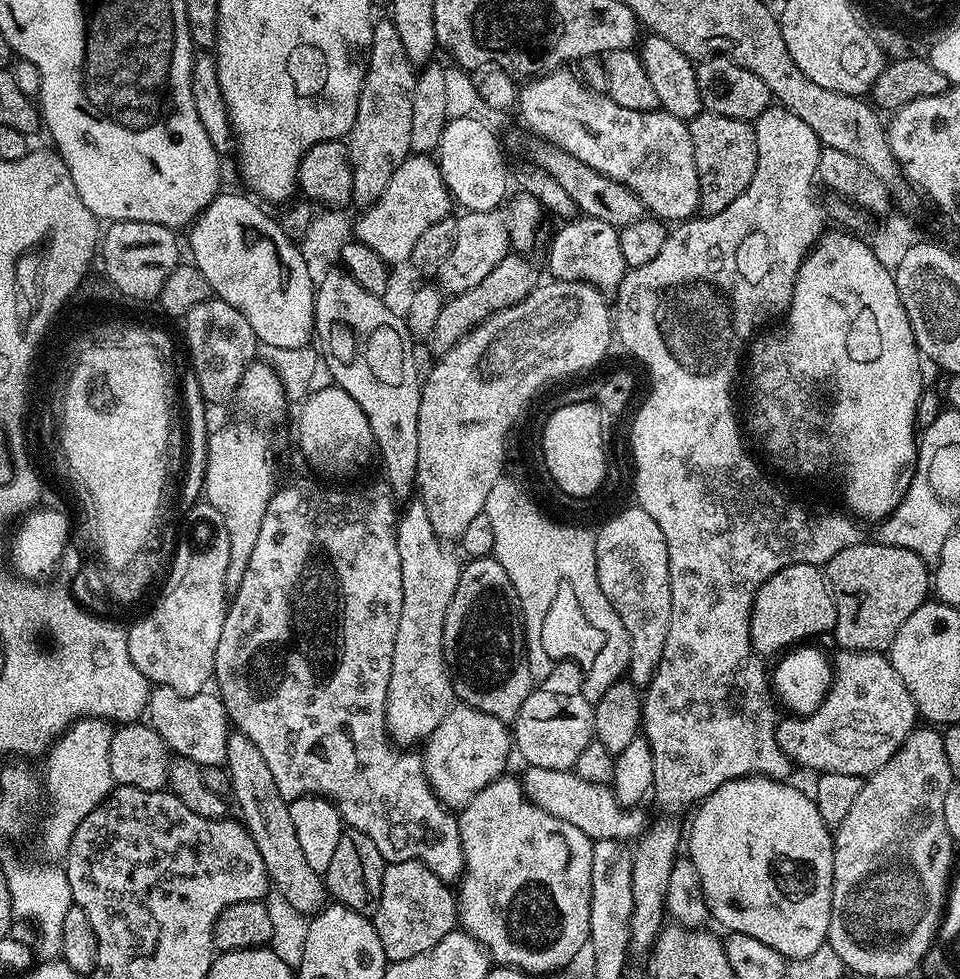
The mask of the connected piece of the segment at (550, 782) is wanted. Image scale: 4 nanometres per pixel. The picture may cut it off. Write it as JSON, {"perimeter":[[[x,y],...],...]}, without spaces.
{"perimeter":[[[545,768],[523,769],[522,783],[528,800],[534,802],[546,814],[554,814],[554,818],[562,818],[562,822],[570,822],[570,826],[578,826],[582,834],[586,834],[593,842],[597,840],[618,840],[632,842],[643,833],[646,819],[636,806],[625,806],[616,801],[607,784],[586,782],[586,778],[578,778],[574,770],[546,770]]]}

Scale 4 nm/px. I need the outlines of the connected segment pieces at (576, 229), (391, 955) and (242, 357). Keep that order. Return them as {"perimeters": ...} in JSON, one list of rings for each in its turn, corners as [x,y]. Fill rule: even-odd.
{"perimeters":[[[[583,214],[560,224],[548,248],[548,268],[558,280],[585,280],[601,290],[615,290],[626,275],[620,233],[610,222]]],[[[407,860],[406,862],[394,862],[388,864],[382,874],[382,898],[378,902],[378,910],[374,917],[376,933],[382,942],[382,950],[388,956],[389,961],[405,960],[414,958],[414,954],[422,954],[425,950],[430,950],[446,934],[450,934],[458,924],[458,900],[453,889],[449,885],[443,884],[420,860]]],[[[210,298],[206,302],[198,302],[194,310],[187,312],[182,324],[184,340],[192,355],[190,368],[197,376],[204,400],[209,405],[231,401],[236,395],[242,374],[257,359],[258,341],[254,330],[250,330],[250,322],[246,322],[238,308],[219,298]]]]}

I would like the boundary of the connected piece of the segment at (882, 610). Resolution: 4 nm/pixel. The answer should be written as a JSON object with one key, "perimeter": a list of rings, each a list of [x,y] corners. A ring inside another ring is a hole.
{"perimeter":[[[861,542],[846,550],[838,550],[838,554],[828,560],[826,577],[837,608],[834,636],[840,643],[839,647],[850,652],[887,653],[898,630],[902,630],[902,622],[906,622],[906,618],[910,618],[910,614],[914,614],[914,610],[918,610],[918,606],[926,603],[930,596],[929,561],[914,554],[914,550],[893,544]]]}

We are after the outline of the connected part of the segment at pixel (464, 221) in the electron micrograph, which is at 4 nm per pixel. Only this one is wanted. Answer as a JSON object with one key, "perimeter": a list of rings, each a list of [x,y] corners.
{"perimeter":[[[499,211],[463,213],[464,217],[456,220],[458,234],[454,237],[454,250],[446,254],[446,262],[442,262],[438,269],[438,284],[448,296],[456,296],[460,292],[470,290],[470,286],[478,286],[502,258],[510,255],[507,222]]]}

